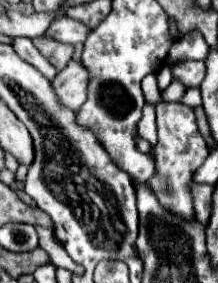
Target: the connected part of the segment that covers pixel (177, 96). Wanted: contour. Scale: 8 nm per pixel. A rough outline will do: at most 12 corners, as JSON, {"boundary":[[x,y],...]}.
{"boundary":[[176,78],[162,92],[162,98],[168,102],[180,102],[184,90]]}

